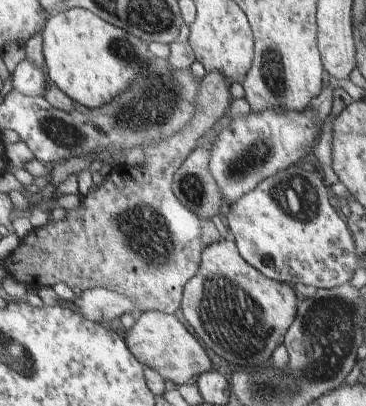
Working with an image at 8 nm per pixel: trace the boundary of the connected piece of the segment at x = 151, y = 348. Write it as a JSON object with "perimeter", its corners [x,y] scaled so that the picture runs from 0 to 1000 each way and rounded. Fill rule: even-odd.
{"perimeter":[[[434,764],[404,766],[372,786],[339,823],[358,865],[388,897],[426,911],[445,931],[495,946],[538,946],[544,926],[582,911],[582,889],[560,855],[475,773]]]}

